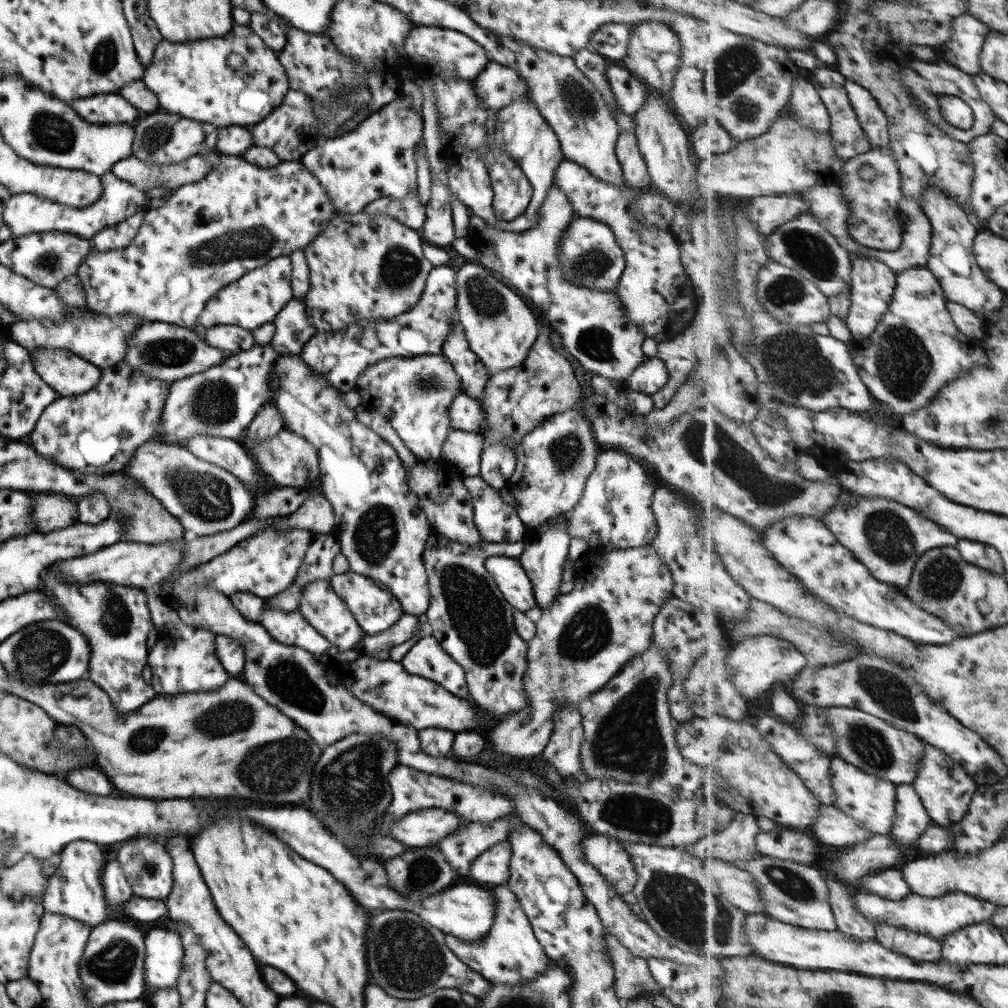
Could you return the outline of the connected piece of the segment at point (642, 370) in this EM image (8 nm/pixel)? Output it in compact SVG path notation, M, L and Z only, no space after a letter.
M645 355L644 361L628 375L625 385L633 391L647 395L656 394L667 383L668 369L663 360Z

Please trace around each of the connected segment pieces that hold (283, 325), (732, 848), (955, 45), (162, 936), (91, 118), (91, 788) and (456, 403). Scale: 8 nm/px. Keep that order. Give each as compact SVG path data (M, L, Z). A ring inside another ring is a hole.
M304 298L292 299L278 312L273 320L276 332L270 344L281 356L298 355L304 345L314 336L316 327L306 315Z
M735 813L731 824L724 828L722 834L704 836L701 841L688 844L684 850L702 860L722 859L739 864L742 860L762 856L757 843L760 833L757 814Z
M968 13L955 21L953 38L937 48L942 58L976 76L983 72L981 54L992 30L988 23Z
M156 928L145 934L145 980L152 990L176 988L181 977L184 948L180 936Z
M118 92L80 98L74 100L71 106L86 122L96 125L134 125L143 115Z
M94 765L66 772L65 780L80 791L96 794L101 797L115 792L110 777L102 769Z
M464 392L458 393L452 399L452 405L448 407L448 417L453 430L475 433L484 425L480 402Z

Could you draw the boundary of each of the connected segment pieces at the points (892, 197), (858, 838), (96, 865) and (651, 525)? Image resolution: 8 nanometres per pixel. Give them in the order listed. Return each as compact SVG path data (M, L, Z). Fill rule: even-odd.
M873 147L870 152L858 155L845 166L846 174L841 178L840 185L846 193L846 199L852 207L851 230L853 238L865 246L879 250L898 250L905 240L905 228L900 221L900 205L904 196L902 190L902 170L898 166L896 156L891 147Z
M822 804L821 814L816 818L814 830L810 832L818 836L820 842L834 846L858 846L878 834L869 831L837 805Z
M87 840L72 841L59 852L60 865L48 877L48 889L44 891L43 906L46 912L62 914L86 924L94 929L106 922L109 911L106 910L104 887L102 884L102 870L106 860L102 858L102 848Z
M603 448L596 458L596 467L586 480L586 485L578 504L568 515L568 533L571 537L584 540L587 548L603 548L604 552L616 549L638 548L650 544L654 539L658 526L656 516L652 512L652 500L656 491L656 480L652 478L652 470L642 461L630 456L619 448L607 450Z

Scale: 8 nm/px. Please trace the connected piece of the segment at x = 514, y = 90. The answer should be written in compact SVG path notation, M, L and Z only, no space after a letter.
M496 61L489 62L474 82L482 109L498 111L516 100L531 100L525 79L513 68Z

